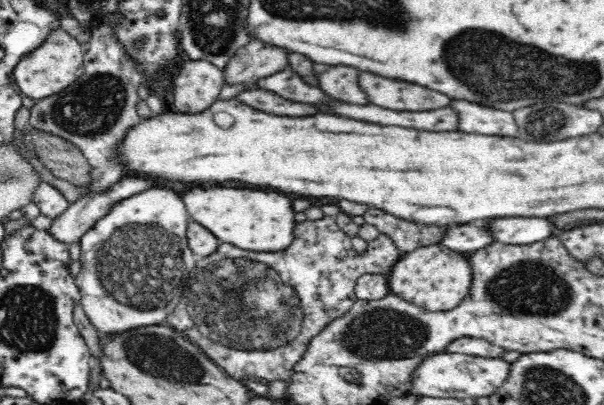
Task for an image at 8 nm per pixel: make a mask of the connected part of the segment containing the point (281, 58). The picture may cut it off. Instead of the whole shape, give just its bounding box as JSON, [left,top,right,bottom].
[223,39,288,85]

